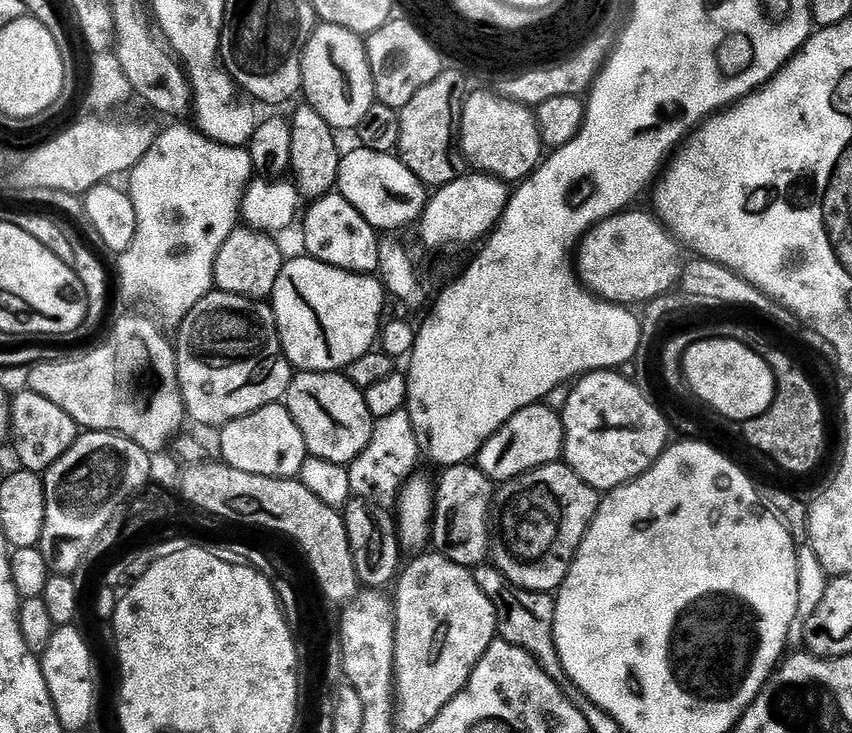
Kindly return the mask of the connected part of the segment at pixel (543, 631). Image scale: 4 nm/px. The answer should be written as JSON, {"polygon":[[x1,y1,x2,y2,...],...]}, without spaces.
{"polygon":[[495,566,477,567,474,575,482,594,490,598,496,611,496,630,499,639,510,642,510,646,518,646,526,650,540,663,544,672,563,673,564,667,556,649,556,635,554,634,555,599,546,592,531,592,514,586]]}

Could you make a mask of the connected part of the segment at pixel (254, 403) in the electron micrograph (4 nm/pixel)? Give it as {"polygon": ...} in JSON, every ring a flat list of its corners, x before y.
{"polygon":[[213,290,206,294,206,298,202,298,202,302,198,302,198,306,194,306,194,310,190,310,190,314,184,316,183,322,175,329,176,377,180,383,187,419,197,420,200,424,223,426,234,422,234,418,262,410,262,406,283,401,294,369,284,357,277,325,271,315,268,317,264,312,251,312,244,307,248,306,243,296]]}

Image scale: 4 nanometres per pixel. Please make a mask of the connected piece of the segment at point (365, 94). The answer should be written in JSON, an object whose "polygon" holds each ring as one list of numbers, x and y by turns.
{"polygon":[[317,23,312,33,308,35,308,40,304,43,304,53,300,56,300,92,306,103,317,112,329,129,356,129,358,122,362,122,366,110,370,110,370,106,377,103,374,82,370,74,368,50,360,35,342,26]]}

